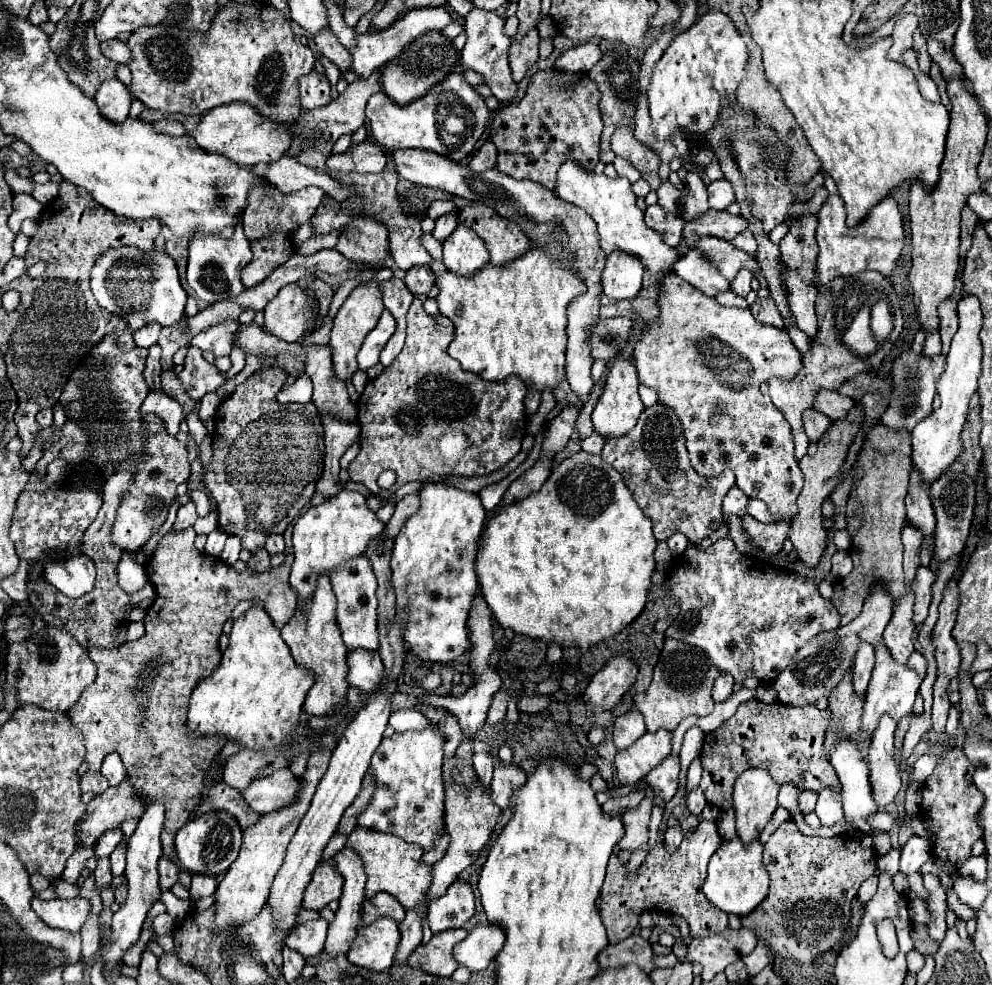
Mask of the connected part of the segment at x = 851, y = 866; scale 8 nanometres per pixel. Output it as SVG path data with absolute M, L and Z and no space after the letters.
M786 821L764 845L764 865L770 873L770 893L764 903L758 905L758 909L742 917L742 927L754 931L758 941L770 943L774 955L806 963L840 943L840 931L848 923L846 915L850 913L852 899L856 897L860 885L868 877L876 875L876 851L862 849L856 837L824 839L816 835L804 835L796 829L792 821Z

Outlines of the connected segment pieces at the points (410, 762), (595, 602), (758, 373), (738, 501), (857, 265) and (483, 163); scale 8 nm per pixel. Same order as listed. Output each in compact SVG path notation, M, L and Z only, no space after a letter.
M430 723L422 731L404 731L404 733L394 733L392 737L382 739L382 745L376 749L372 757L372 765L370 765L370 769L374 769L376 791L374 791L370 805L358 815L358 825L366 829L396 835L408 843L420 845L422 851L428 853L444 829L442 759L444 759L444 735L434 723Z
M580 451L564 461L560 461L550 477L546 479L546 483L542 485L540 491L530 493L528 497L504 505L500 507L486 523L480 539L478 539L478 551L476 551L476 573L478 573L478 583L480 583L480 591L482 597L486 599L490 611L494 613L494 617L498 619L498 623L506 629L512 629L514 633L522 633L534 639L544 639L544 641L556 641L562 647L568 645L578 645L582 651L588 651L592 645L598 645L602 639L618 633L622 627L626 627L628 623L632 623L640 611L644 609L646 603L646 593L650 589L650 575L654 571L654 549L656 549L656 539L652 535L652 523L650 519L642 513L642 509L638 507L638 503L634 501L632 493L626 489L622 475L612 469L612 465L606 465L606 461L602 461L600 455L592 455L586 451Z
M672 271L662 279L662 285L658 285L656 303L660 315L652 323L644 325L634 349L638 379L640 383L656 389L658 399L678 415L694 471L702 477L718 477L724 469L734 471L736 485L748 497L762 499L778 519L790 521L796 513L796 497L802 491L804 479L794 457L790 425L784 421L782 413L774 409L772 401L764 399L758 387L760 381L772 375L792 377L798 373L802 367L798 349L784 329L756 321L750 309L718 305L716 299L702 295Z
M732 487L726 497L724 497L724 505L722 505L722 511L726 515L738 515L738 517L744 517L746 515L746 505L748 505L748 497L738 489L738 487Z
M828 195L818 211L818 227L816 227L816 241L820 247L816 269L818 279L824 287L830 287L834 277L848 277L858 271L878 271L882 275L890 275L896 267L896 259L904 247L904 229L902 229L902 215L898 211L896 201L892 195L886 195L858 225L848 227L844 221L844 203L840 195Z
M488 141L488 143L484 143L484 145L472 155L468 167L470 167L472 171L486 171L486 169L492 169L492 167L496 165L496 155L498 155L498 151L494 149L494 143Z

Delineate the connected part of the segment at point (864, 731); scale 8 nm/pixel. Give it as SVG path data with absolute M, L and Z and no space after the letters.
M884 643L878 645L878 649L876 649L876 667L872 671L872 679L870 679L870 685L868 685L868 691L866 691L866 705L864 705L862 725L860 725L860 737L870 739L870 735L876 729L878 719L880 719L882 713L888 713L894 721L898 721L900 717L910 713L922 681L924 681L924 677L918 677L918 673L910 671L906 665L898 665L890 657L890 651L886 649Z

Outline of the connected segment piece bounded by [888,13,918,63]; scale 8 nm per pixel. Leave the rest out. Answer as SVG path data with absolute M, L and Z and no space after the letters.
M908 13L908 15L902 15L900 19L896 19L894 33L892 33L894 43L888 51L888 57L892 61L902 63L902 51L912 47L912 33L914 33L916 27L918 27L918 17L914 13Z

